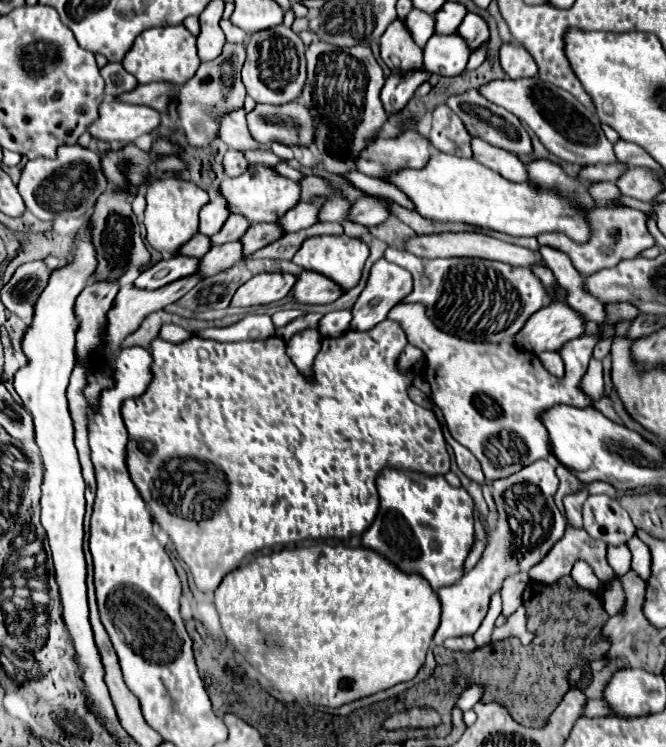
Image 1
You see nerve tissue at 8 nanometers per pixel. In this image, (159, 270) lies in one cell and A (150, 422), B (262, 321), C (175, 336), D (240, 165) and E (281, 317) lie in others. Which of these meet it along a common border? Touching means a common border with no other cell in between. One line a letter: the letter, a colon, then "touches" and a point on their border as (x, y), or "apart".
A: apart
B: apart
C: apart
D: apart
E: apart

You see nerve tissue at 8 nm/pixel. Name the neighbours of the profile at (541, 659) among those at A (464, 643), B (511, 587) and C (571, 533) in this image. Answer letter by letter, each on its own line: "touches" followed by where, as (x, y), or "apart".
A: touches (459, 651)
B: touches (523, 594)
C: touches (554, 583)

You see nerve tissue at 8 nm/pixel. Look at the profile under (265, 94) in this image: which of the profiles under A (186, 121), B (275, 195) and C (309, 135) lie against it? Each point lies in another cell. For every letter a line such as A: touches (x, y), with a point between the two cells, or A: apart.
A: touches (242, 68)
B: apart
C: touches (277, 104)

